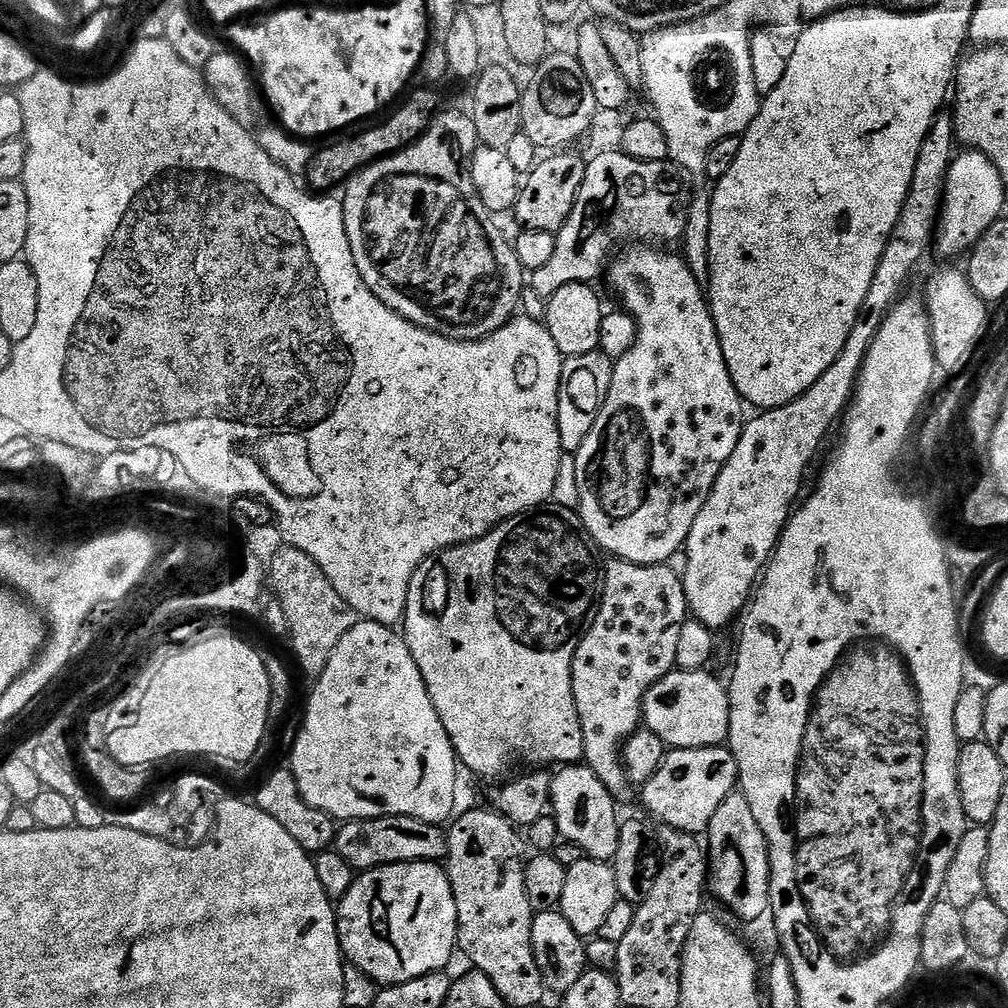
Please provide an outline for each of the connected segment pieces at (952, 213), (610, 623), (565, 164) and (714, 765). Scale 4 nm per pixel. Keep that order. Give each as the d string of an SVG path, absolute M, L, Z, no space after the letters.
M975 150L962 152L948 167L948 177L944 179L942 207L938 212L938 227L934 232L935 251L937 248L944 256L963 257L980 240L980 235L995 220L1001 219L1003 212L1000 211L1004 208L1006 190L990 158Z
M615 558L607 561L604 568L604 597L600 599L600 609L594 618L594 622L588 627L588 632L580 640L578 650L574 654L572 663L572 685L574 686L574 706L578 706L578 722L582 722L582 742L584 743L583 763L602 781L602 786L610 790L610 794L616 797L617 801L624 802L624 799L634 791L633 785L628 779L628 772L624 769L624 753L622 751L625 740L632 736L641 727L644 718L644 695L666 674L676 668L676 655L678 654L678 637L682 635L682 626L685 620L689 619L688 603L684 593L684 582L679 571L676 572L668 564L631 564L625 560Z
M560 150L539 161L531 172L527 173L520 193L516 199L514 217L523 231L544 231L553 234L560 231L566 218L574 210L574 202L578 198L578 190L584 177L585 157L575 156L572 150Z
M673 748L658 766L658 774L642 786L644 808L653 821L693 834L707 833L710 818L726 798L737 791L740 771L732 749L718 748Z

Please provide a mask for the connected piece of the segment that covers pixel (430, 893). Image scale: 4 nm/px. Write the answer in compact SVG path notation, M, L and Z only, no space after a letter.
M419 860L387 864L381 868L371 868L369 872L361 872L335 909L340 951L344 953L348 964L366 970L366 974L370 974L377 985L401 984L431 972L445 971L452 955L457 955L458 910L450 878L439 863Z

